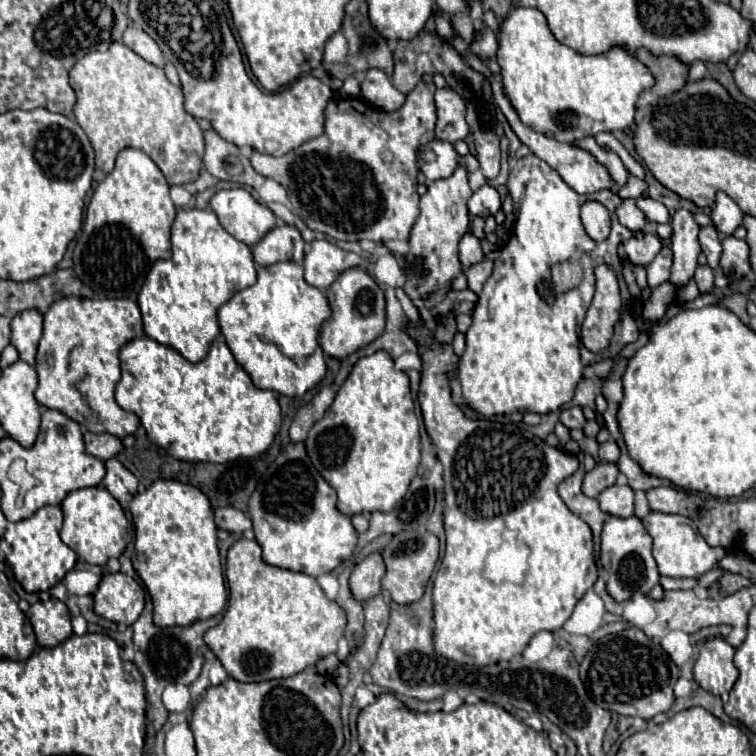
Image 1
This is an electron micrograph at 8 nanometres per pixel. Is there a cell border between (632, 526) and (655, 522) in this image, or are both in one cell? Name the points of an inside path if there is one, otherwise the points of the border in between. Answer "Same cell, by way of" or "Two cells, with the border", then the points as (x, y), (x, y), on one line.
Two cells, with the border (642, 521), (644, 527), (646, 528), (646, 531), (648, 531), (648, 533), (652, 536), (652, 555), (656, 560), (658, 571), (661, 576)

